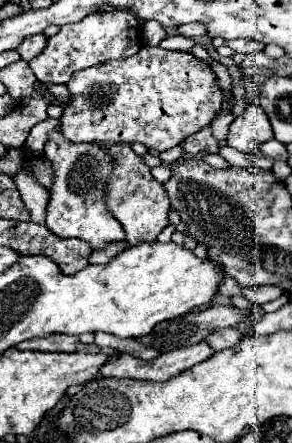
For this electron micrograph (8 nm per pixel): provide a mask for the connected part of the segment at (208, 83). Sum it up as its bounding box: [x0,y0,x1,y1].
[60,45,224,153]

